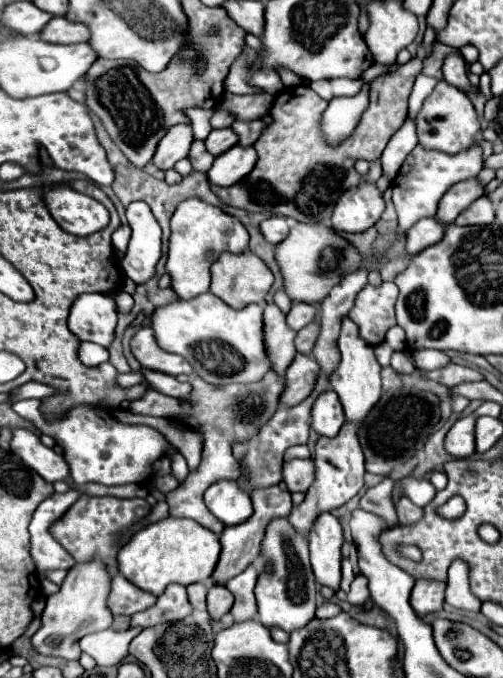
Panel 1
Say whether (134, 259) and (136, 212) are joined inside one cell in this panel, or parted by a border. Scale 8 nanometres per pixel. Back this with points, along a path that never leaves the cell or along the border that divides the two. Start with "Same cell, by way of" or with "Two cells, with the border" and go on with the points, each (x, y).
Same cell, by way of (143, 230)

